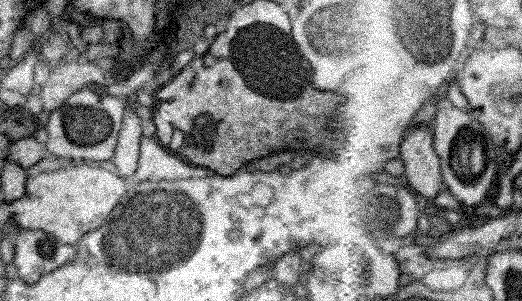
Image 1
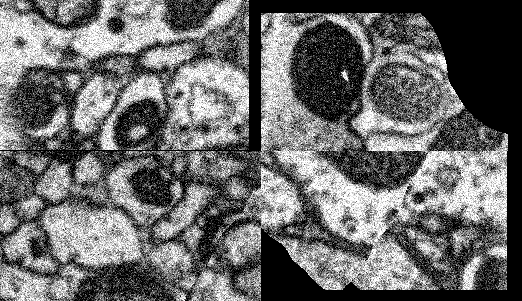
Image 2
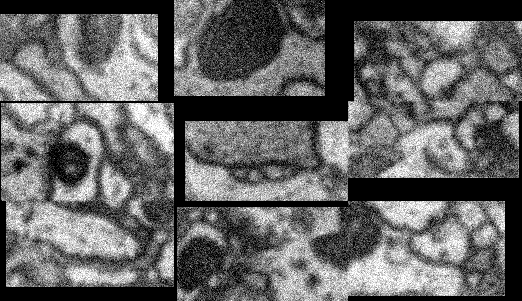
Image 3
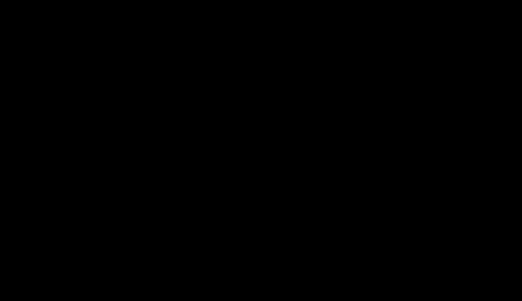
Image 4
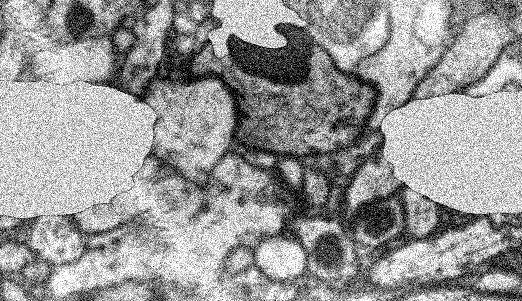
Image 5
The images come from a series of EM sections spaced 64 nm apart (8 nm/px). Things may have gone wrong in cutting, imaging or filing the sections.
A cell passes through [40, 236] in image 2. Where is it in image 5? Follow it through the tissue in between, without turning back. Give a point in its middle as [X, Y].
[53, 234]

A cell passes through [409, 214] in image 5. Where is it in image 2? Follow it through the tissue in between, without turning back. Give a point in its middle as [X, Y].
[95, 99]

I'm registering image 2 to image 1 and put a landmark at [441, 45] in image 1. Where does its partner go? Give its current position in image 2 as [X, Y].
[192, 21]

